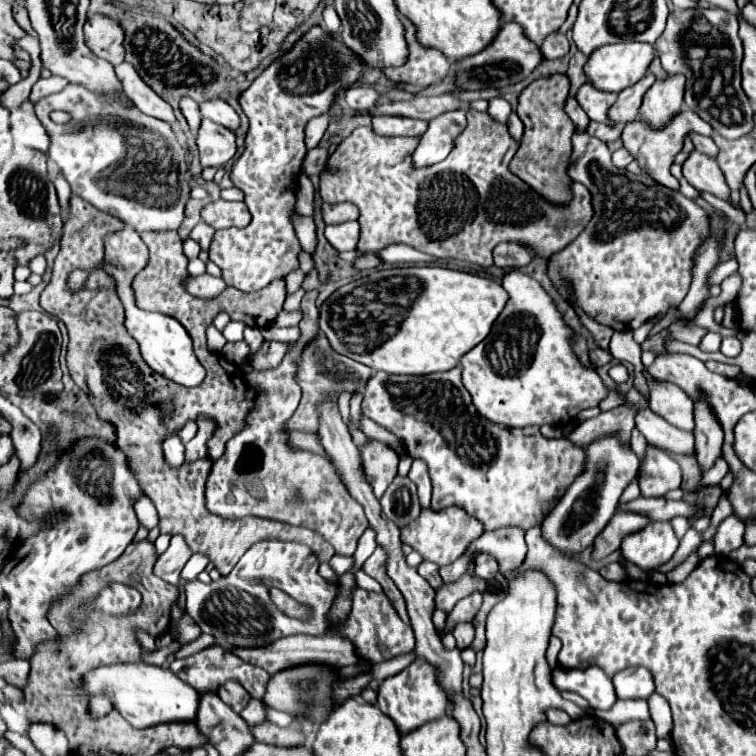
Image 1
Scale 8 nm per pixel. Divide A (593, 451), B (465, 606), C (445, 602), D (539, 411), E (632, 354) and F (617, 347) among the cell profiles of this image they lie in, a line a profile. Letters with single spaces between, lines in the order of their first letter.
A
B
C
D
E F

